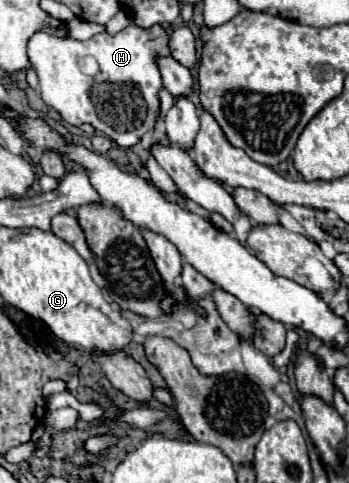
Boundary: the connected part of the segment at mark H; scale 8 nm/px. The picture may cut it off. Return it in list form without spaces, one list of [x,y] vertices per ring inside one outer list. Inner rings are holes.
[[[127,26],[115,36],[103,32],[83,42],[37,32],[27,42],[27,56],[39,76],[43,102],[55,108],[67,124],[93,124],[99,134],[105,134],[121,148],[131,148],[157,120],[157,92],[163,84],[155,58],[169,56],[167,42],[169,36],[161,26],[149,30]],[[93,90],[95,96],[91,98]]]

